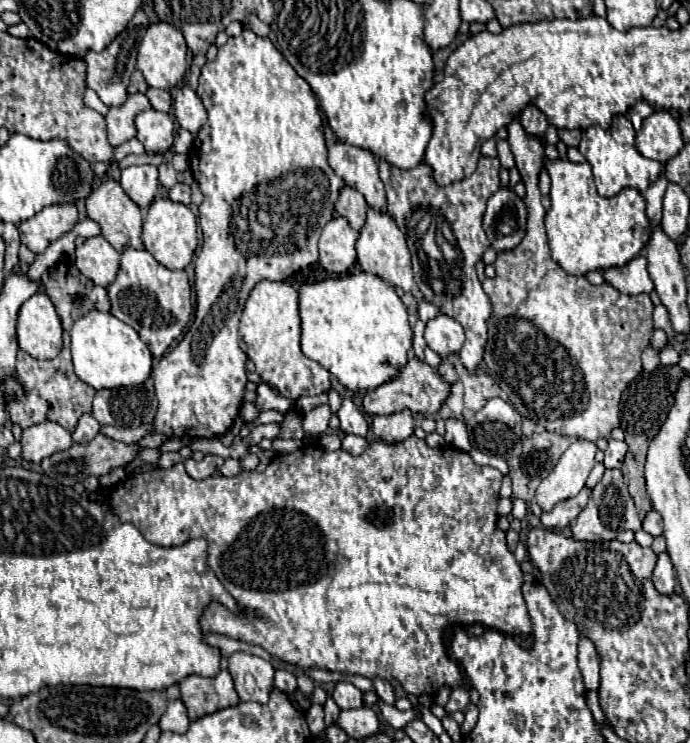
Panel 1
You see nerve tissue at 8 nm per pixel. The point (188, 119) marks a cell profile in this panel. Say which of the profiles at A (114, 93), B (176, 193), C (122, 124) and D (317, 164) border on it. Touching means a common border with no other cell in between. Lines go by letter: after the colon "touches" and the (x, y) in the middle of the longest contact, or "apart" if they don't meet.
A: apart
B: apart
C: apart
D: touches (204, 108)

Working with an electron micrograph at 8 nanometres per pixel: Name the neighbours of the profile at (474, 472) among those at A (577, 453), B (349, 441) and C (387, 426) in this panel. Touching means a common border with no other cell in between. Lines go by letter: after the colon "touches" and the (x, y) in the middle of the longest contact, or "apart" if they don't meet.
A: apart
B: touches (355, 454)
C: touches (395, 442)

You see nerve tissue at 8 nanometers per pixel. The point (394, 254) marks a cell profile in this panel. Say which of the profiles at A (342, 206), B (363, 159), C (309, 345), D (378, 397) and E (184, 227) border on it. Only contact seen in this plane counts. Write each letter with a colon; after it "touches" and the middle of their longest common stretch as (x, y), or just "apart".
A: touches (365, 219)
B: touches (376, 208)
C: touches (378, 276)
D: apart
E: apart

